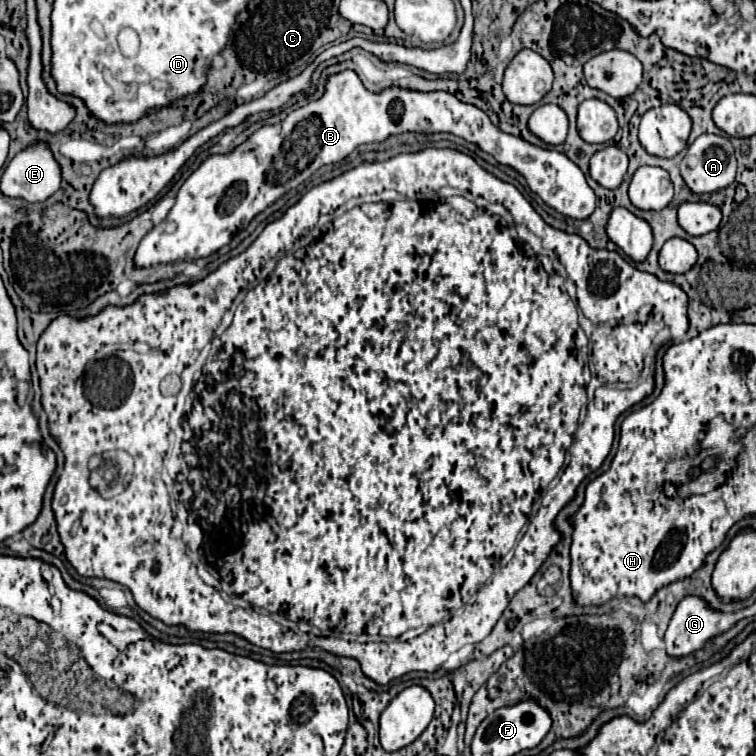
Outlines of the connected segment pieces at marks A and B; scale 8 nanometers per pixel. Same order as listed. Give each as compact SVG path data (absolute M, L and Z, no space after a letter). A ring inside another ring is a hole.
M716 134L698 136L694 144L688 148L684 160L680 162L680 174L694 194L712 194L716 190L730 186L736 176L736 158L730 140L726 136Z
M344 70L340 74L334 74L326 82L326 92L320 100L310 102L308 106L302 106L286 116L278 126L264 126L258 132L254 132L242 146L238 146L232 154L226 156L210 156L202 162L202 166L180 186L176 194L176 202L172 210L168 212L166 220L162 220L152 232L144 236L140 242L134 266L136 268L150 268L156 264L176 264L184 260L196 260L206 258L218 252L218 248L230 244L230 240L244 230L252 218L260 212L264 212L268 206L272 206L276 200L280 200L286 192L302 184L306 178L310 178L320 166L336 164L350 156L356 146L360 144L372 144L372 142L384 142L388 136L406 134L406 132L450 132L454 136L464 138L466 142L476 144L480 150L492 154L498 164L514 168L518 174L522 174L530 186L532 192L536 192L550 208L560 212L566 218L572 220L586 220L596 208L596 196L592 188L586 184L586 176L582 170L562 152L556 150L544 150L538 146L532 146L524 142L520 136L512 136L496 128L490 118L478 110L476 106L460 102L454 94L448 92L410 92L402 88L388 88L380 94L368 92L356 72Z

